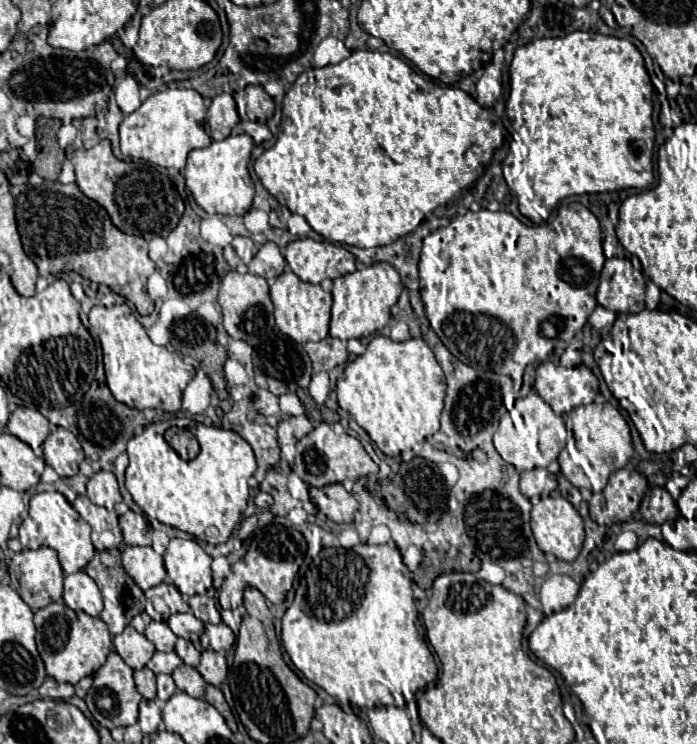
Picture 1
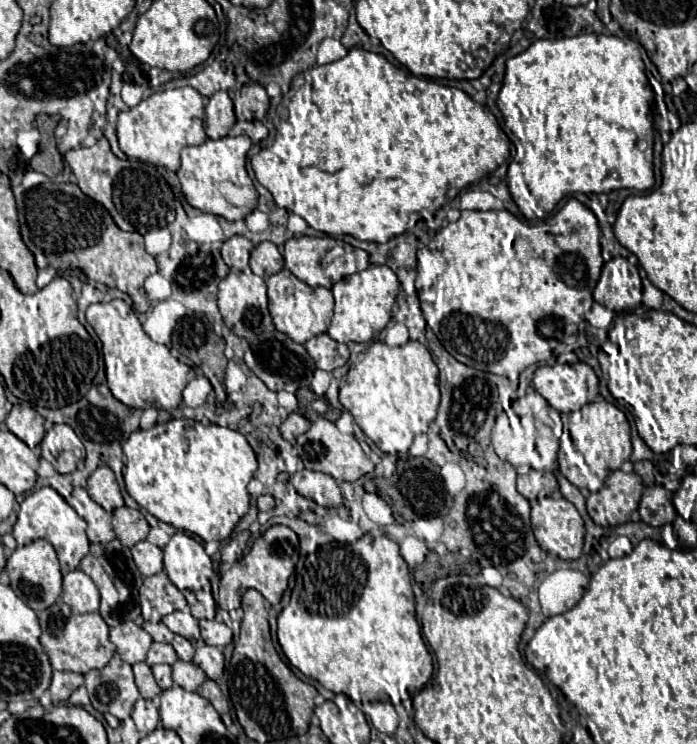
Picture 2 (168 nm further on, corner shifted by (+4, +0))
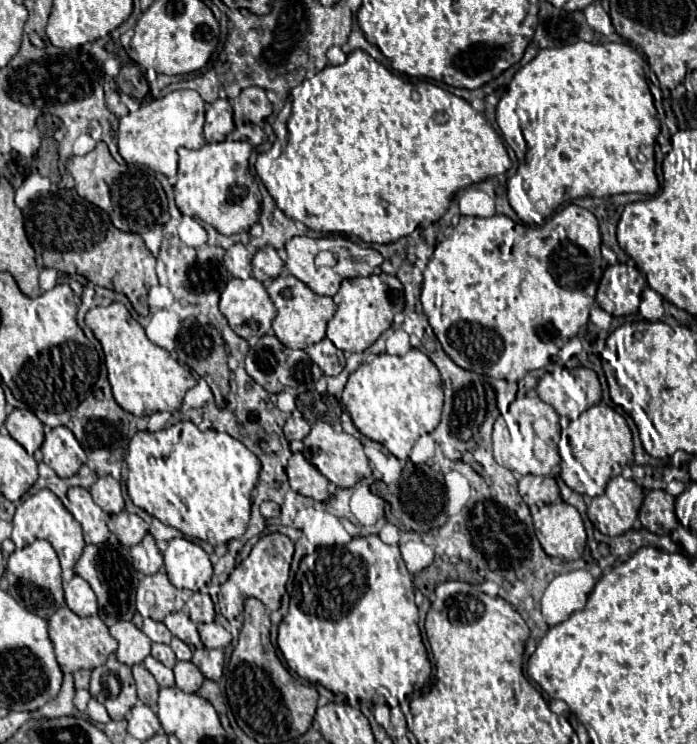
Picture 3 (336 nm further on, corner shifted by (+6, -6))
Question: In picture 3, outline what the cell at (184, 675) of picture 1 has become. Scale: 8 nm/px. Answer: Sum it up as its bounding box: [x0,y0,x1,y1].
[174,661,204,693]

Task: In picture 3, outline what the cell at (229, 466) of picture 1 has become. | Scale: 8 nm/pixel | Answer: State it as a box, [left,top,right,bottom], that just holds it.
[126,421,260,545]

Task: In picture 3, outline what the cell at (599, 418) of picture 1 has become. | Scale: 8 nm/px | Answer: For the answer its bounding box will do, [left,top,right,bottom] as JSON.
[558,403,634,497]

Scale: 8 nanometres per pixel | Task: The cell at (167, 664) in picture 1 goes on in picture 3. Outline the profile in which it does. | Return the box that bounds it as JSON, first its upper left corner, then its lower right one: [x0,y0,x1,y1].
[152,643,176,667]

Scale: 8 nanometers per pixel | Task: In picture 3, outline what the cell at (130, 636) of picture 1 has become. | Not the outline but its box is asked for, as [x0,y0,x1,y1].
[110,621,150,665]

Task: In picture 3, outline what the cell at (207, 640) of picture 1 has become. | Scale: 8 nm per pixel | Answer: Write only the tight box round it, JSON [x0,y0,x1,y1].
[198,623,232,649]

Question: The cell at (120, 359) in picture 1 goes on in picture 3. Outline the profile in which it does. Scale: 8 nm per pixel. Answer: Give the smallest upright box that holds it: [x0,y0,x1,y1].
[86,301,196,417]

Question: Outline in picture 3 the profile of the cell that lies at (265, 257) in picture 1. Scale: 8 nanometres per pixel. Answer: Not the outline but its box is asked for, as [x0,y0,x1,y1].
[252,247,284,283]

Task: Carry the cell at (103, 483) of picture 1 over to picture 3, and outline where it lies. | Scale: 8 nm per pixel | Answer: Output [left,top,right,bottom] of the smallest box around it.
[90,475,124,513]

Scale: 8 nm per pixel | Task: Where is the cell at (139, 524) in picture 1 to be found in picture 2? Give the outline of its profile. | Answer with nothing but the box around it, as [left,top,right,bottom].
[112,507,150,547]

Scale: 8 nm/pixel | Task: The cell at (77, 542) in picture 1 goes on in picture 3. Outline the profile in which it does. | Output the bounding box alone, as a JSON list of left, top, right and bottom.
[12,489,86,581]

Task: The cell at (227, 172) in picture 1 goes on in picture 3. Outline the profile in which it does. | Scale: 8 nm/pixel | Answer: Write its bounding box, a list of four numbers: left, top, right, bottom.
[174,141,260,235]

